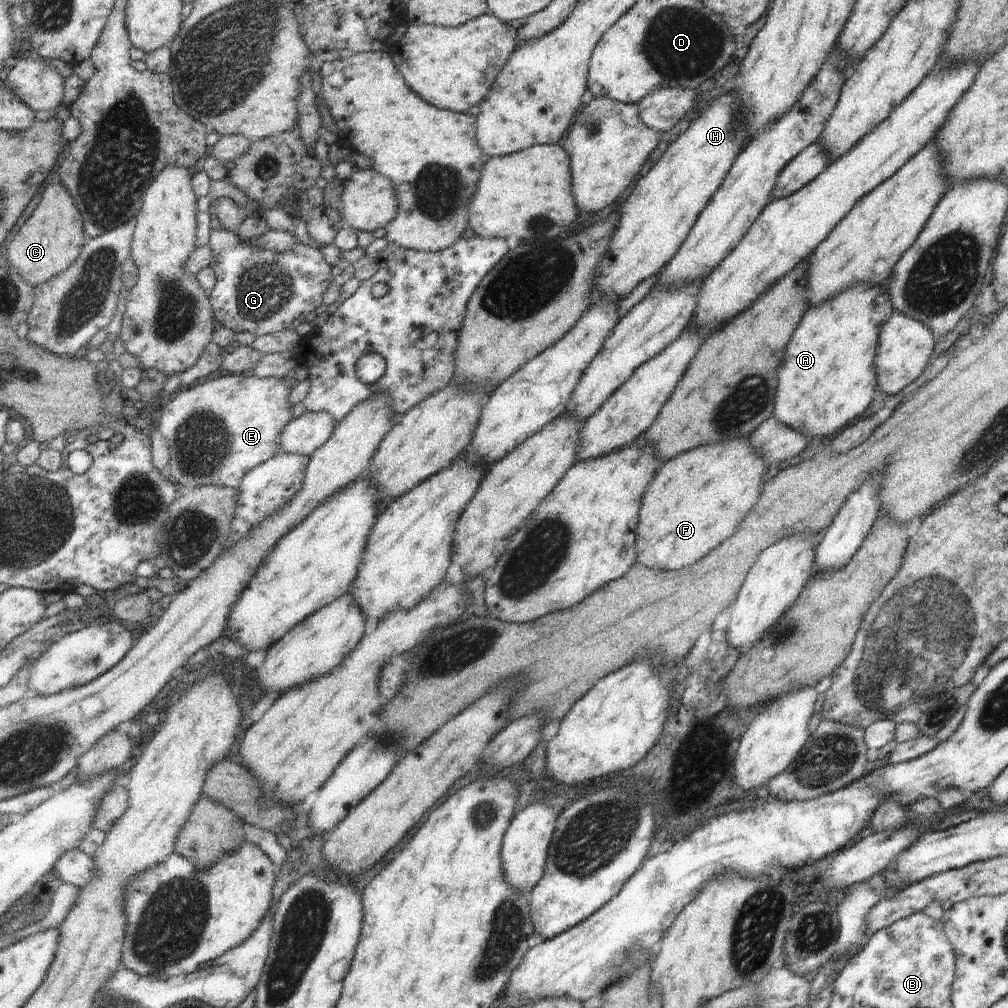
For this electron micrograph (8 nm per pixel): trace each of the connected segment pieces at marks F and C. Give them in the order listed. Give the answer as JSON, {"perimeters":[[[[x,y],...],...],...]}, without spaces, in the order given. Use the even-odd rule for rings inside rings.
{"perimeters":[[[[748,438],[698,446],[662,465],[642,500],[636,540],[637,563],[647,568],[676,571],[707,556],[709,550],[715,550],[715,546],[737,532],[741,520],[755,506],[767,467],[749,446]]],[[[61,181],[51,182],[32,215],[10,242],[4,256],[8,264],[25,278],[25,282],[29,282],[31,286],[39,286],[71,268],[88,241],[83,215],[73,202],[69,189]]]]}

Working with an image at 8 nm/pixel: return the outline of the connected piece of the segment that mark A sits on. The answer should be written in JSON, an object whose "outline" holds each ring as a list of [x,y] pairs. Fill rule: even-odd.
{"outline":[[[885,285],[861,287],[851,286],[815,308],[807,308],[802,314],[799,324],[794,328],[791,338],[784,348],[784,354],[775,371],[776,389],[772,415],[779,424],[785,424],[806,438],[831,438],[841,426],[859,416],[877,392],[877,380],[873,372],[877,336],[881,324],[889,318],[893,311]]]}

